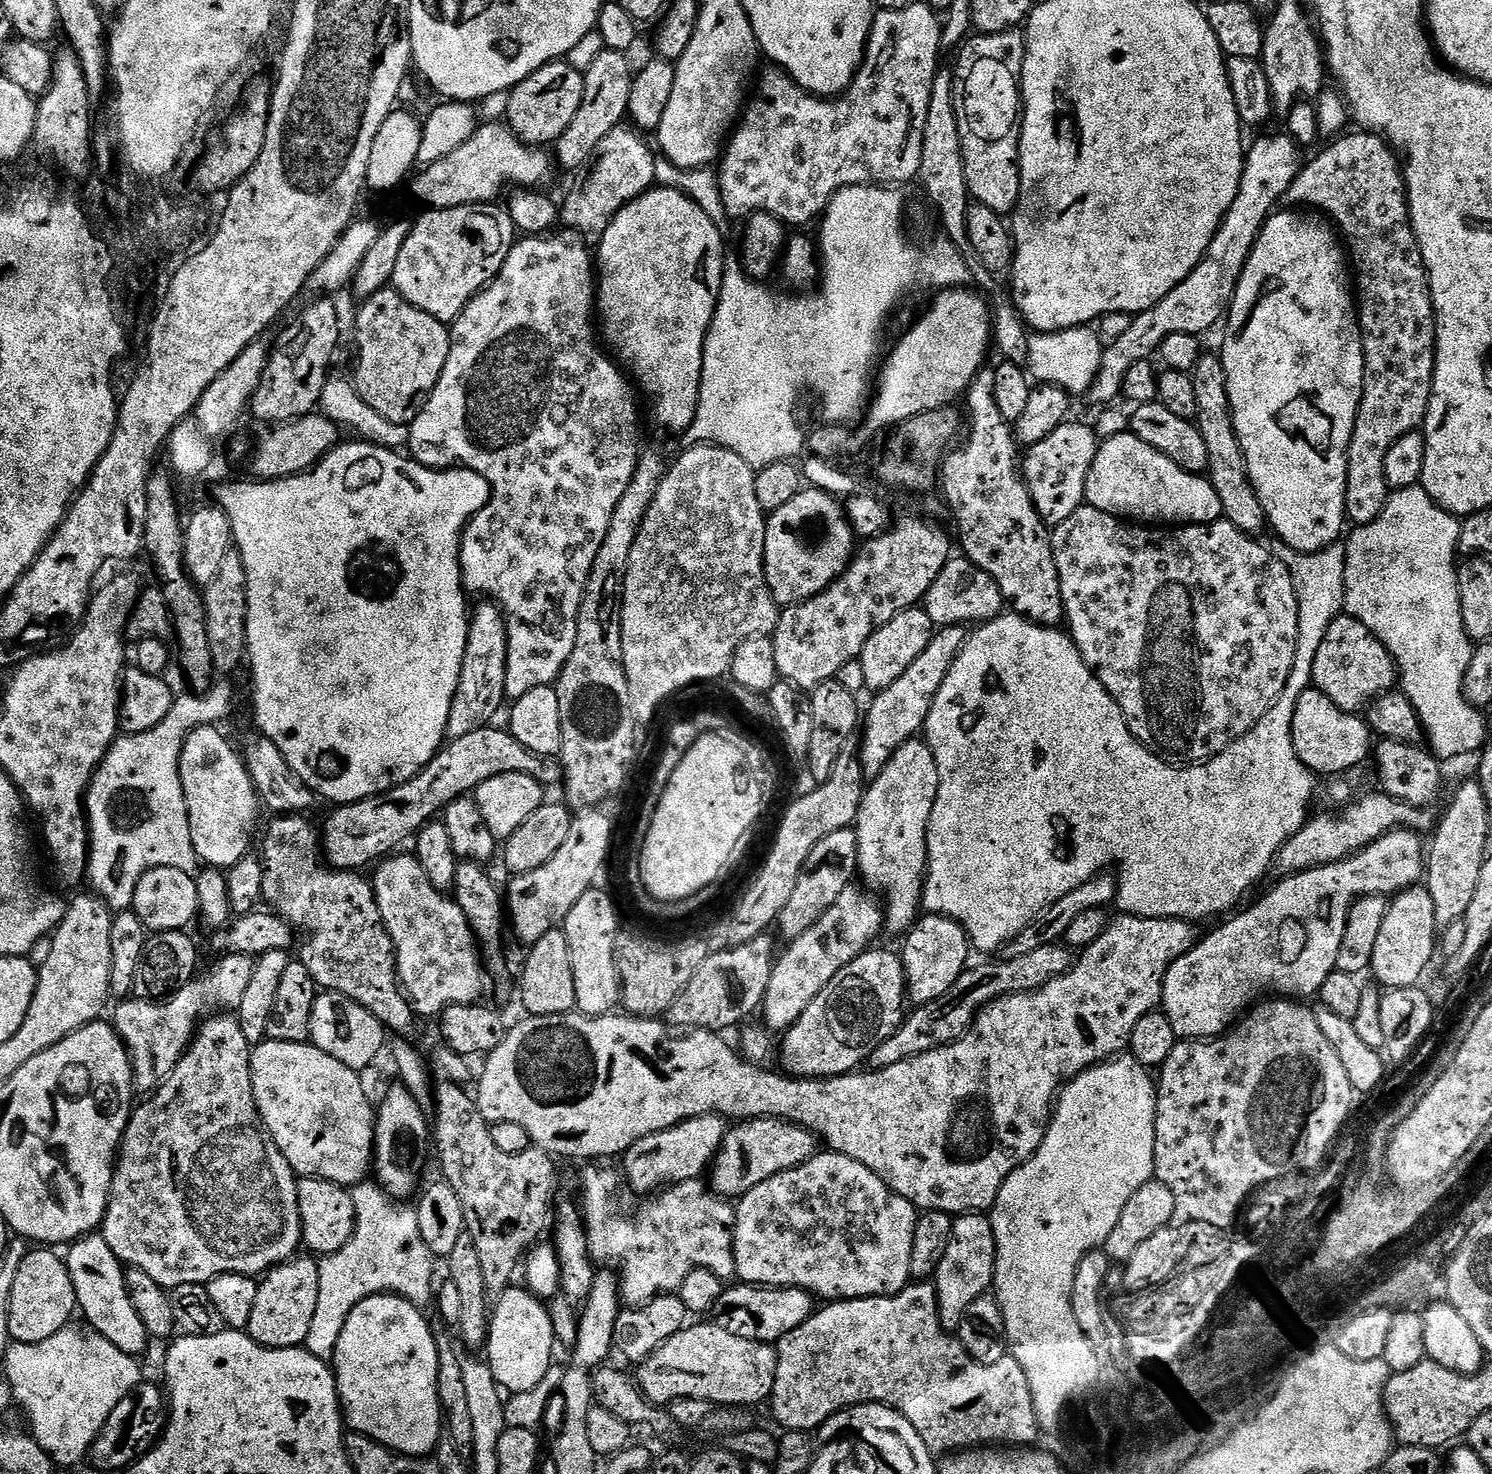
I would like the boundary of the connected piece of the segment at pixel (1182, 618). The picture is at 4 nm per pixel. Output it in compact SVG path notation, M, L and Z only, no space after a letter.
M1083 506L1077 509L1070 521L1072 527L1072 564L1076 567L1076 572L1083 579L1078 584L1078 598L1082 602L1084 612L1089 620L1088 626L1076 626L1070 630L1070 635L1074 639L1082 657L1094 670L1097 670L1099 680L1105 686L1107 691L1111 693L1121 703L1129 706L1142 707L1143 704L1148 703L1148 720L1152 723L1152 736L1165 748L1165 753L1173 752L1176 756L1181 756L1181 761L1184 762L1203 762L1210 760L1212 757L1225 752L1231 744L1238 738L1242 738L1251 728L1262 719L1272 706L1279 702L1284 688L1291 679L1294 669L1297 667L1298 659L1295 656L1295 650L1298 649L1298 634L1299 634L1299 598L1296 592L1296 583L1293 580L1291 570L1284 565L1282 561L1274 556L1268 546L1260 545L1258 541L1251 540L1253 538L1247 531L1244 531L1238 524L1232 524L1230 520L1221 518L1215 520L1213 524L1189 524L1187 526L1176 526L1171 530L1165 530L1160 526L1141 526L1136 522L1129 522L1127 519L1104 512L1102 509L1096 509L1091 506Z

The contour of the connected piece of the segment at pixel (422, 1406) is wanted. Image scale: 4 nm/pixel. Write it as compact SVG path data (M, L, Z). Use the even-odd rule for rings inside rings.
M381 1294L366 1297L353 1305L347 1313L344 1329L337 1340L334 1359L336 1391L340 1393L340 1407L347 1427L353 1433L369 1436L372 1440L383 1444L385 1448L390 1448L393 1452L398 1452L402 1456L418 1456L421 1458L437 1451L438 1445L442 1440L440 1427L444 1424L443 1418L440 1417L440 1348L436 1345L436 1336L432 1333L432 1328L428 1325L428 1320L424 1316L427 1315L417 1308L411 1300L406 1300L400 1295Z

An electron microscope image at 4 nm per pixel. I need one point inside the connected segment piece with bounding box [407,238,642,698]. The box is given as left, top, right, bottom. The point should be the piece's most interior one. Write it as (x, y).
(528, 399)

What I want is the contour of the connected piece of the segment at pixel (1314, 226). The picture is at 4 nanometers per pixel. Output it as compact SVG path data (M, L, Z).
M1276 210L1272 212L1256 244L1252 248L1248 260L1245 262L1243 283L1235 292L1235 299L1248 304L1260 296L1260 284L1256 280L1264 280L1271 272L1276 272L1264 288L1269 296L1264 296L1256 304L1252 317L1244 324L1244 329L1233 340L1224 344L1222 361L1225 373L1228 375L1228 397L1232 402L1238 402L1234 408L1235 432L1239 437L1240 447L1243 449L1244 460L1247 464L1248 479L1263 504L1267 521L1271 527L1276 527L1275 535L1282 539L1296 553L1320 552L1337 543L1341 539L1340 531L1346 525L1346 513L1348 510L1348 449L1352 447L1352 431L1356 425L1356 415L1360 409L1360 399L1364 393L1364 337L1360 331L1360 317L1357 305L1354 303L1354 288L1350 283L1350 268L1346 263L1346 252L1338 239L1335 227L1323 215L1313 214L1308 210Z

